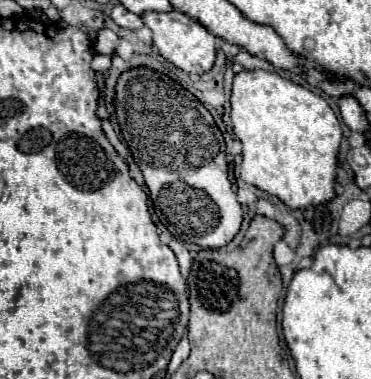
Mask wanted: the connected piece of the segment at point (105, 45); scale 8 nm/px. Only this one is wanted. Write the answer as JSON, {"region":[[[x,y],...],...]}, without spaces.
{"region":[[[100,28],[100,30],[96,32],[94,50],[96,50],[98,54],[108,54],[108,56],[112,56],[112,54],[116,52],[116,46],[118,46],[118,36],[116,36],[112,30]]]}

